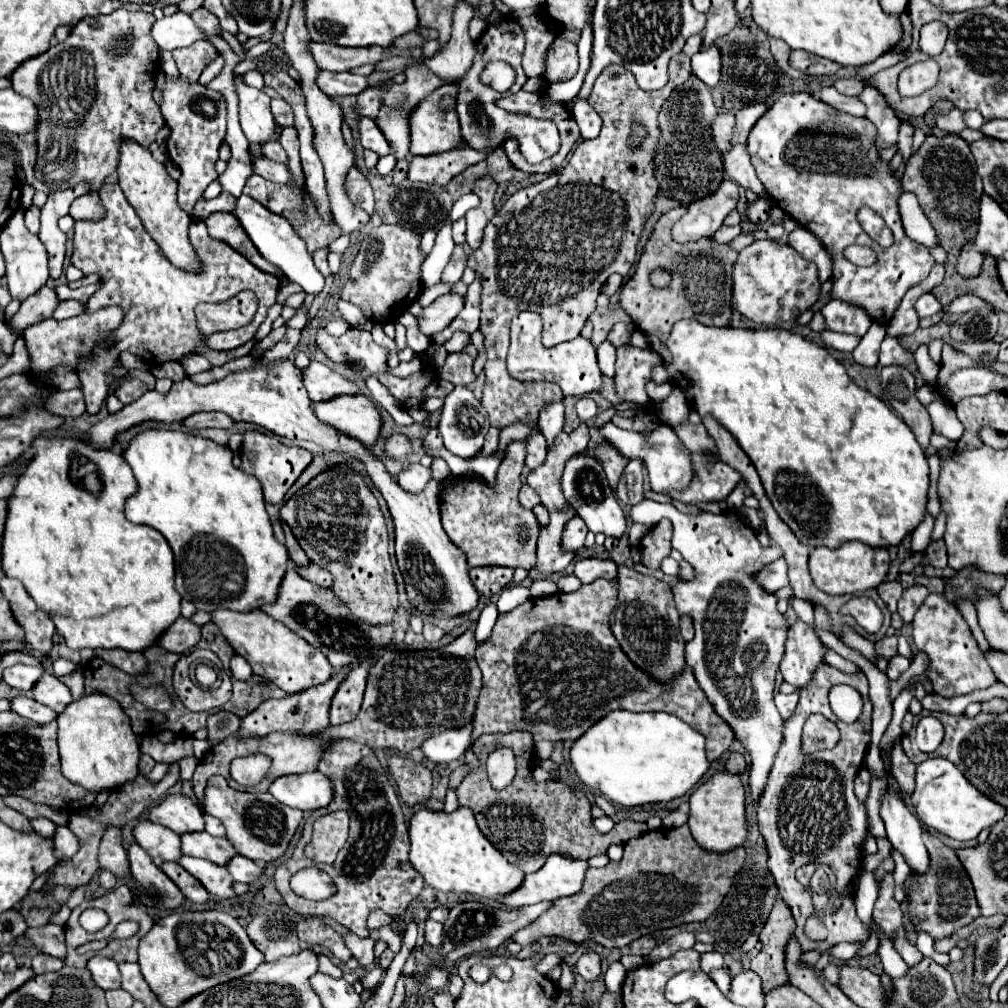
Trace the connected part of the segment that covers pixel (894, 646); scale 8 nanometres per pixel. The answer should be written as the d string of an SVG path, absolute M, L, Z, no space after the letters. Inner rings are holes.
M884 636L882 640L878 640L874 644L874 650L876 650L876 660L878 658L890 660L892 656L898 654L898 638L896 636Z

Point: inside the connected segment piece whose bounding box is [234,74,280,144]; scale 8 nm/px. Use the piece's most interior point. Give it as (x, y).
(256, 120)

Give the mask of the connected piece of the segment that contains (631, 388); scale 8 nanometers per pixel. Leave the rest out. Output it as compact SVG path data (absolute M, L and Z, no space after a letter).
M630 344L616 348L616 374L614 374L614 392L622 402L634 404L634 414L650 412L650 396L646 384L652 382L652 370L662 364L662 358L652 348L634 348Z

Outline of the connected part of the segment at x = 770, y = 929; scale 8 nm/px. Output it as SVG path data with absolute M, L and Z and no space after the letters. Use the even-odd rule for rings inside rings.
M778 898L760 932L762 950L750 962L750 968L762 978L764 992L770 992L772 988L780 988L788 982L788 974L784 968L784 948L792 932L794 932L792 912Z

